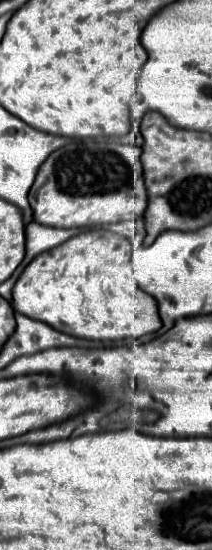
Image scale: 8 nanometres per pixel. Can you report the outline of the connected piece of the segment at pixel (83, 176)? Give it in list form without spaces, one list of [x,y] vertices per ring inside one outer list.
[[[80,139],[54,151],[38,169],[30,189],[34,221],[50,227],[96,227],[104,223],[142,219],[148,207],[148,193],[140,163],[138,145]]]

